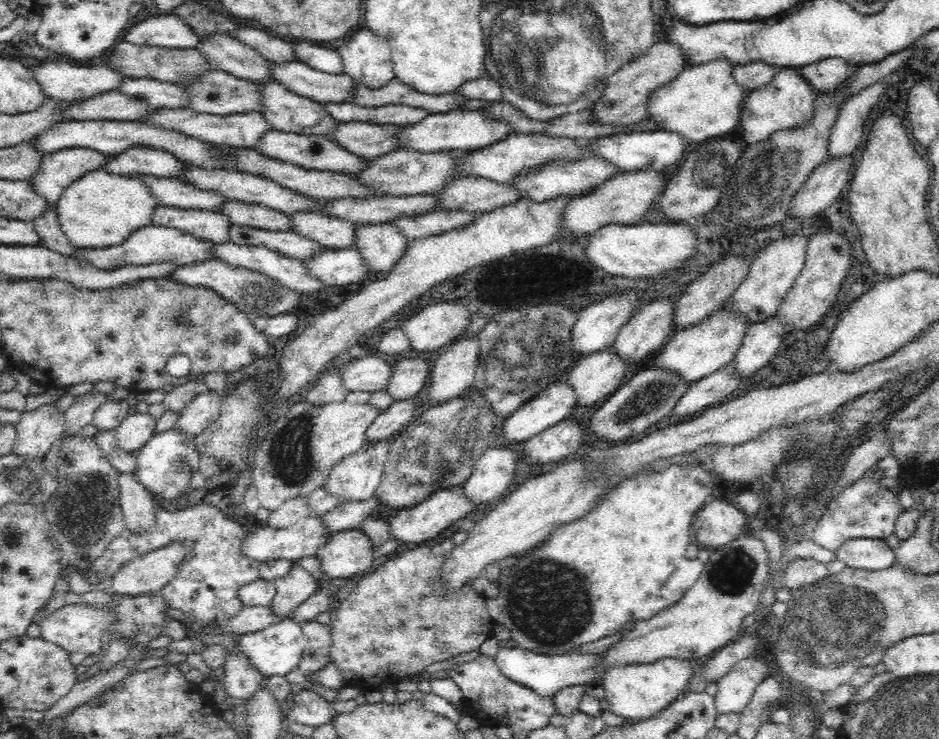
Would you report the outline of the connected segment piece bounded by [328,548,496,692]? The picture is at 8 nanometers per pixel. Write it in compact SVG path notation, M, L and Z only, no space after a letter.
M430 548L408 550L408 552L404 552L402 555L394 558L394 560L382 564L380 568L376 568L376 572L370 574L368 578L360 580L358 586L354 588L354 592L346 598L346 602L342 602L338 610L331 610L332 616L328 628L331 630L332 646L331 651L329 652L329 657L332 657L334 665L336 665L338 671L342 673L342 677L347 681L347 685L363 684L365 686L366 684L376 684L376 686L378 686L378 684L380 684L381 690L391 687L397 692L398 690L395 690L396 684L398 684L400 680L404 680L406 677L422 674L425 668L428 668L437 662L448 660L449 658L464 654L464 652L479 650L480 646L482 646L482 642L488 639L488 636L492 636L492 624L495 624L496 622L488 614L488 610L486 610L486 606L484 606L484 598L480 598L470 586L463 586L460 592L450 594L450 598L444 598L444 600L438 598L438 596L432 592L432 588L430 588L430 578L436 576L438 570L420 570L420 568L424 568L424 566L438 566L438 564L442 566L442 558L436 556Z

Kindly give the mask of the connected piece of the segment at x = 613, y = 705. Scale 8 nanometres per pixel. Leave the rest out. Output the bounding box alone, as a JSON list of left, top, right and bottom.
[599,658,694,719]

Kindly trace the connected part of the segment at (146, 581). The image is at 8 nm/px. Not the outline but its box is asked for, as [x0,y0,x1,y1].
[112,543,190,597]

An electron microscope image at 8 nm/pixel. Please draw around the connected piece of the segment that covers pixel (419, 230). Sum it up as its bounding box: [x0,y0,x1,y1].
[388,210,477,242]

